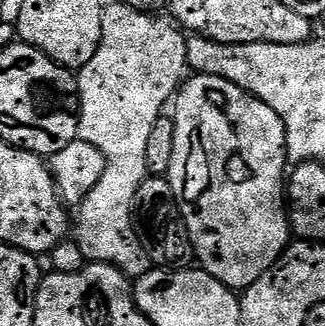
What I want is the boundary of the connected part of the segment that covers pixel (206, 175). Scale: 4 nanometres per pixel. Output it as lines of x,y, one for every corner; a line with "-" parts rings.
193,74
182,85
175,95
175,106
177,111
171,114
174,122
174,152
171,155
170,168
168,172
171,188
177,191
177,207
181,210
181,218
185,221
185,227
189,233
189,243
193,245
193,254
198,258
200,269
206,270
212,278
219,280
234,292
243,292
263,272
267,272
280,259
285,247
291,242
291,227
289,225
289,212
287,209
287,155
285,153
285,129
283,120
263,104
255,96
248,94
243,88
223,80
219,76
207,76
206,74

